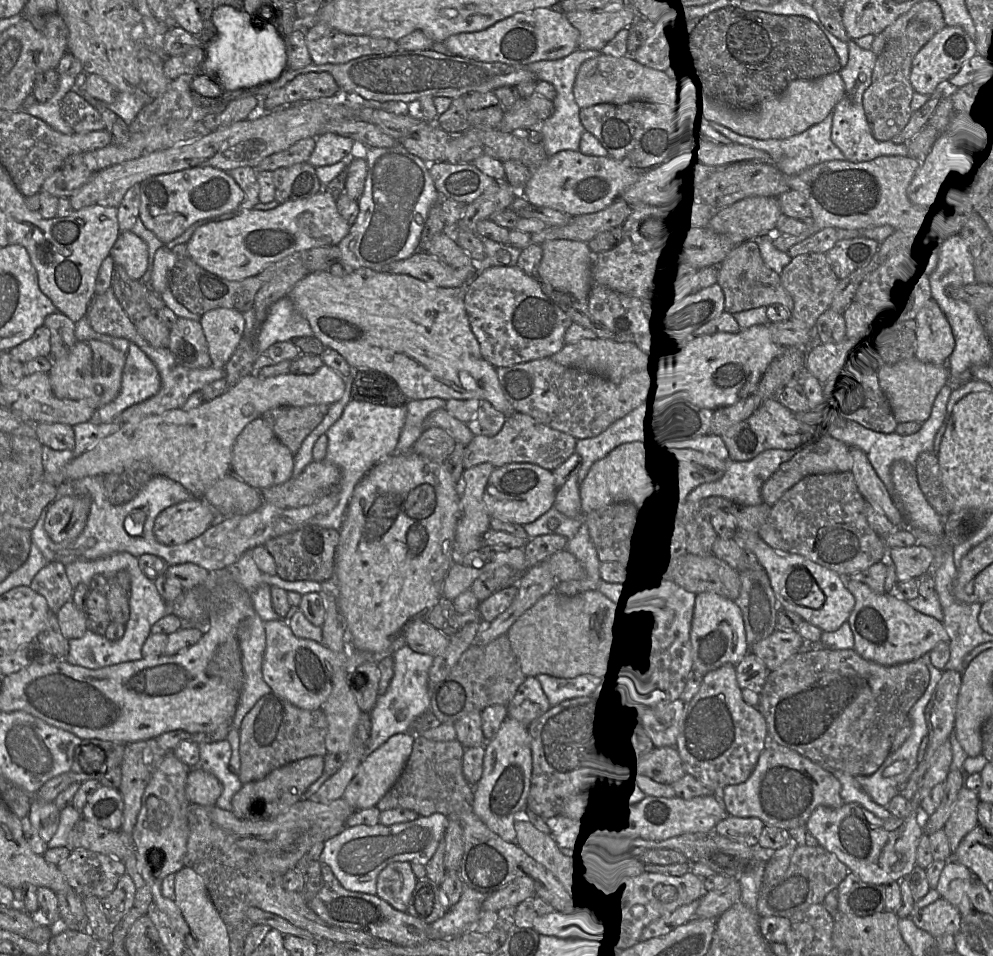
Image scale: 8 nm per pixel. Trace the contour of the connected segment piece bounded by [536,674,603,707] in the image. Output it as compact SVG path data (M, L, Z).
M547 674L536 676L551 707L565 700L589 693L592 684L598 677L603 676L596 674L581 674L573 678L558 678Z

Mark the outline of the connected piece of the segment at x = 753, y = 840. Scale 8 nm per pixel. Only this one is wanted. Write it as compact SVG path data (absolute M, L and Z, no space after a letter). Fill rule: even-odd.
M728 815L717 823L714 831L727 839L754 846L757 845L764 826L759 818Z

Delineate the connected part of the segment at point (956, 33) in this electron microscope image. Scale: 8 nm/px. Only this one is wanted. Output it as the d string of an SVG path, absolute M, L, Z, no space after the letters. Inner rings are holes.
M946 25L913 58L910 83L914 91L928 96L940 91L975 50L972 38L961 27Z

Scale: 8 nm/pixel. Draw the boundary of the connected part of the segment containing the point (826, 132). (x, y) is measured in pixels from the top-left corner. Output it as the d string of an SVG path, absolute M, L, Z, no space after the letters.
M831 111L831 113L818 124L798 135L785 139L759 140L738 135L729 129L719 129L716 127L711 127L711 129L733 143L767 152L774 160L774 165L783 172L786 177L790 177L800 174L804 170L823 162L846 160L841 150L831 141L832 121L833 115Z

